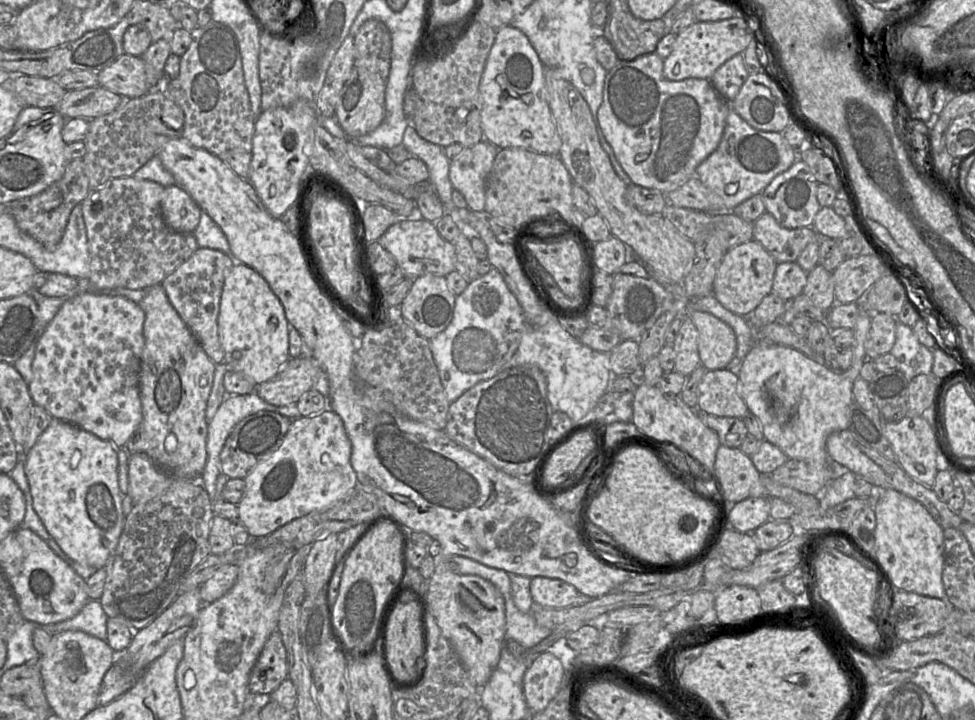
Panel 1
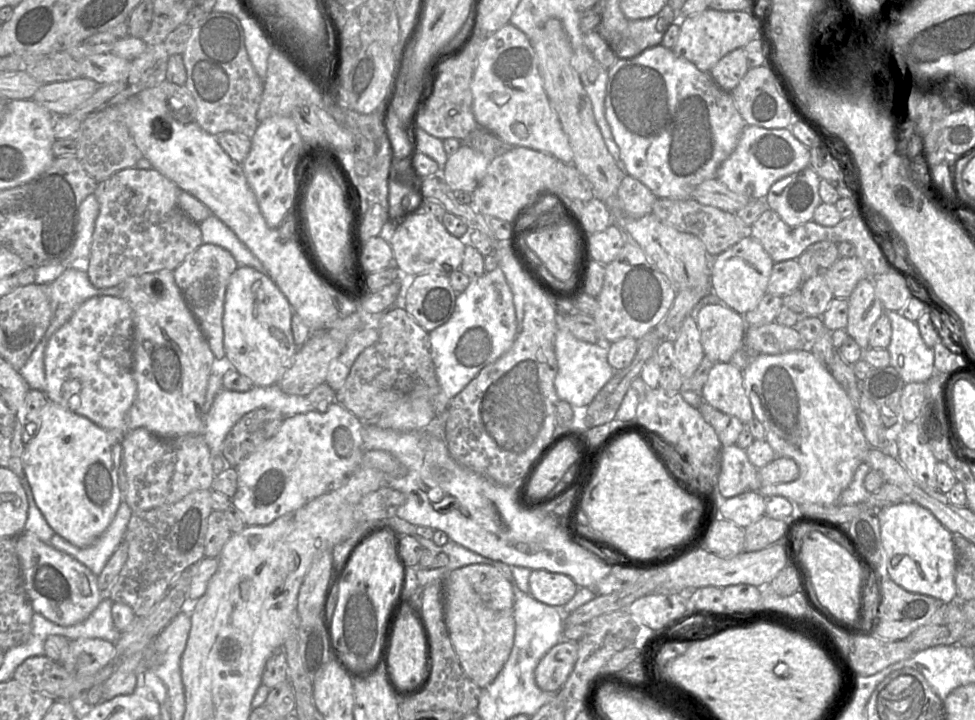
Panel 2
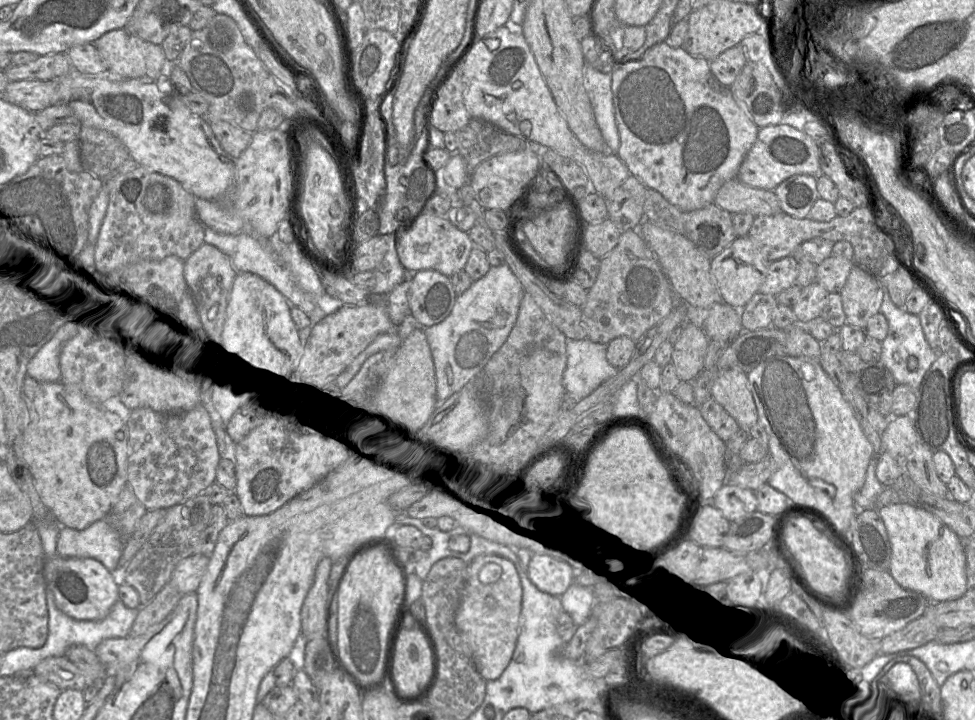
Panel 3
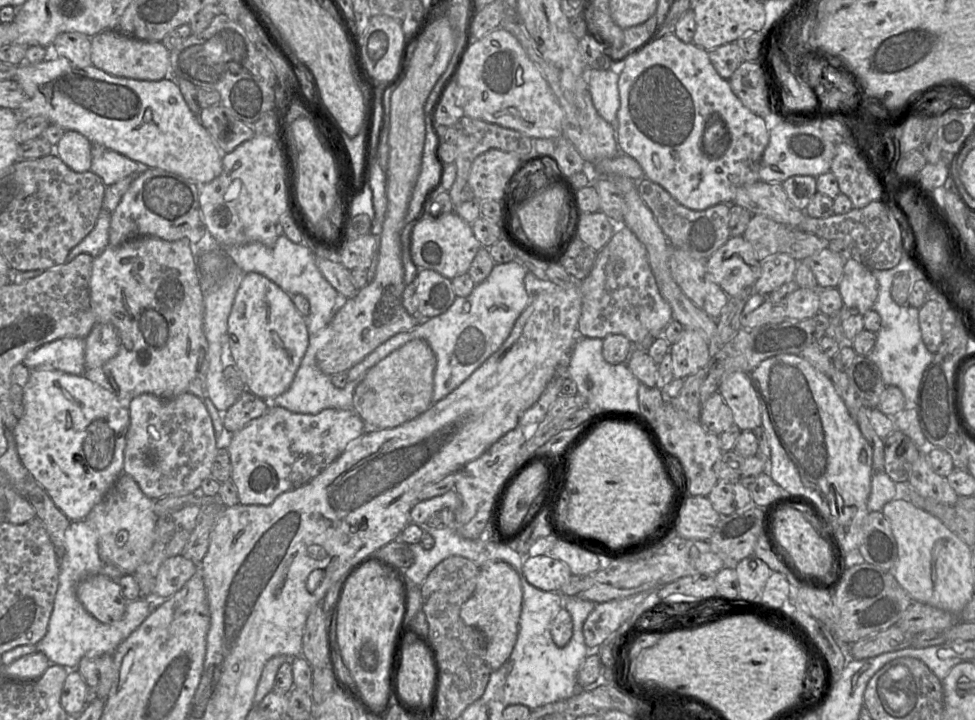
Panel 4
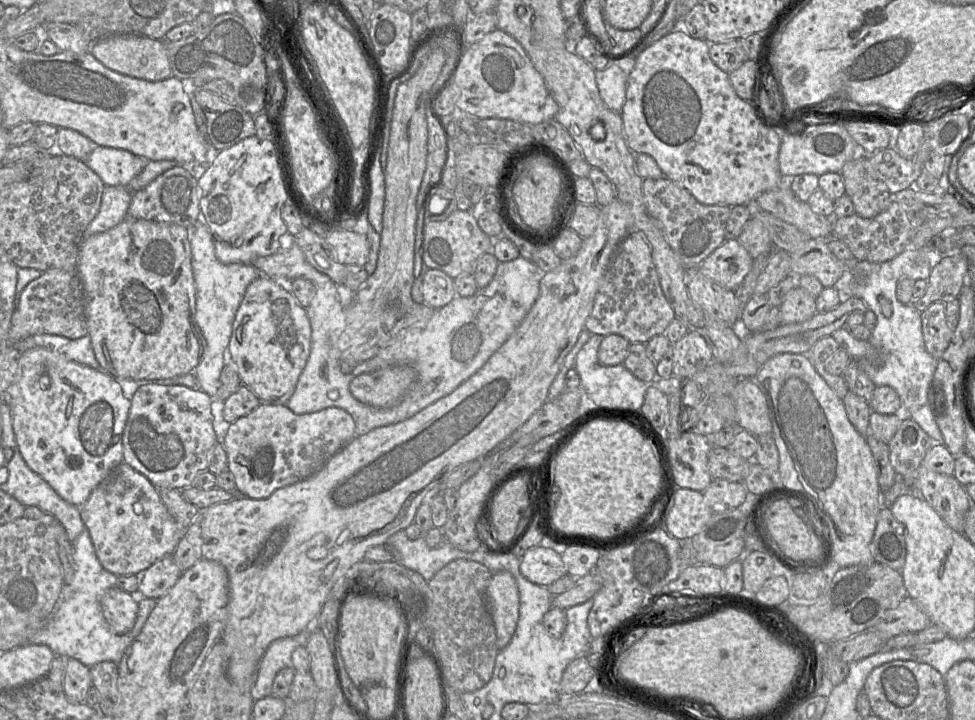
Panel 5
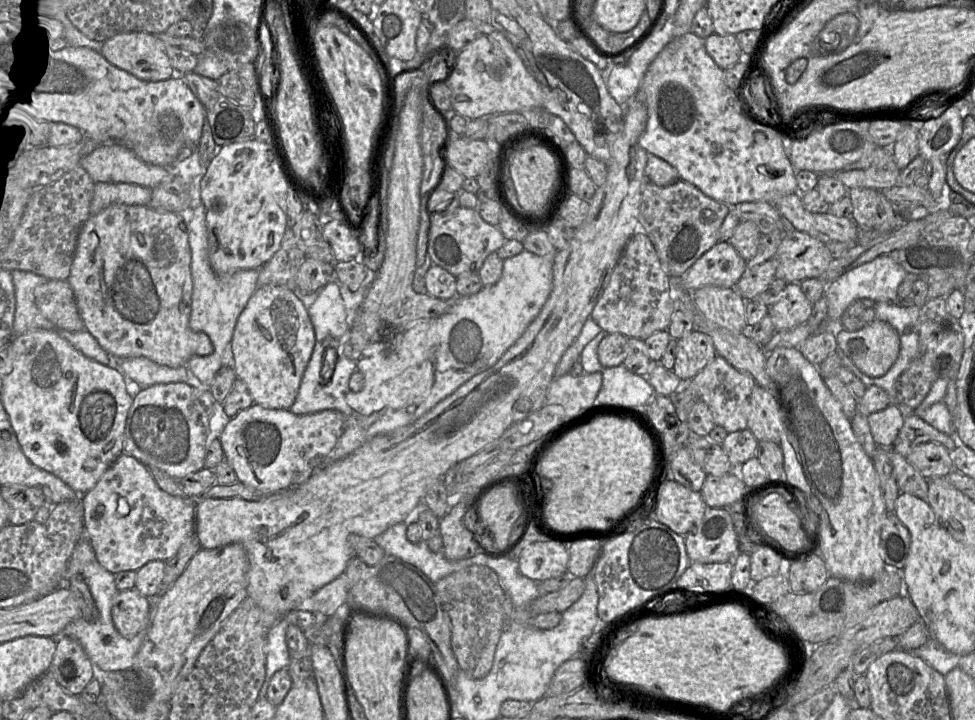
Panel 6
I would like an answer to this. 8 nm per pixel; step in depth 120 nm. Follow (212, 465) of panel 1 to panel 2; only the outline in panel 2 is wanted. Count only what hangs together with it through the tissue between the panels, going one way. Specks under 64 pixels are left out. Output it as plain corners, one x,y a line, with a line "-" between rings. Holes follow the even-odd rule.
278,384
272,386
252,386
248,391
239,392
222,388
212,403
209,412
205,415
203,436
207,443
212,459
221,454
221,447
224,439
236,422
248,412
268,408
278,410
285,417
296,414
307,413
314,410
306,396
289,395
284,393

